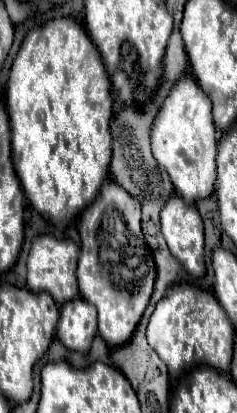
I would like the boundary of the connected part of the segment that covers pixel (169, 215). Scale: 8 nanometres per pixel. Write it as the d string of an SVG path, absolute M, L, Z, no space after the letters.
M172 196L162 208L162 236L172 256L188 274L200 278L206 274L204 264L204 224L194 204Z

